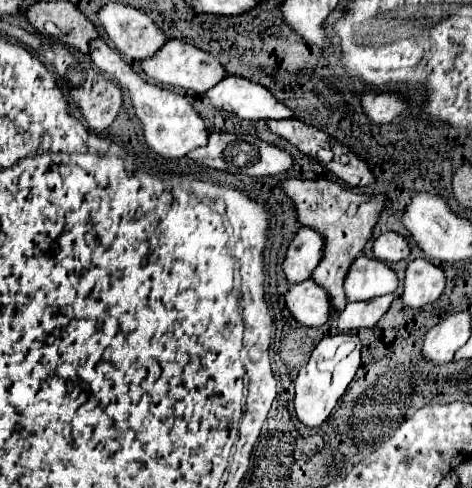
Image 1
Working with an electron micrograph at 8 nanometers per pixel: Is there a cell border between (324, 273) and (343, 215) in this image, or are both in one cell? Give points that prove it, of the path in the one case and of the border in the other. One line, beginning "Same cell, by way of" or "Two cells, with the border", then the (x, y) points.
Same cell, by way of (322, 271), (337, 235)

